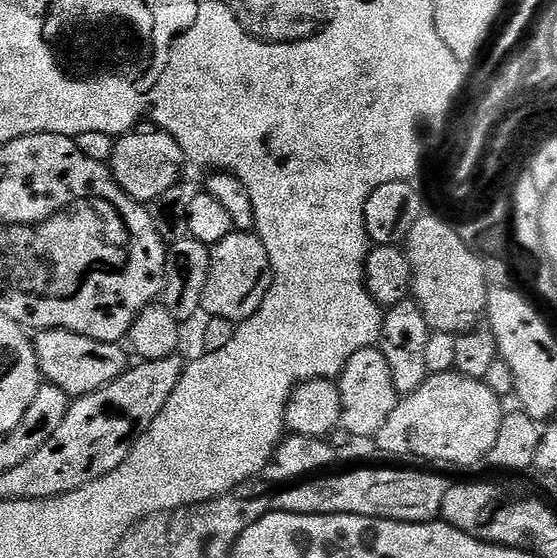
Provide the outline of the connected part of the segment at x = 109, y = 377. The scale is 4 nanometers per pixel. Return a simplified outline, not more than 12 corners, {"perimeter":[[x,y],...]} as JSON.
{"perimeter":[[41,329],[41,378],[72,399],[125,373],[123,344]]}

